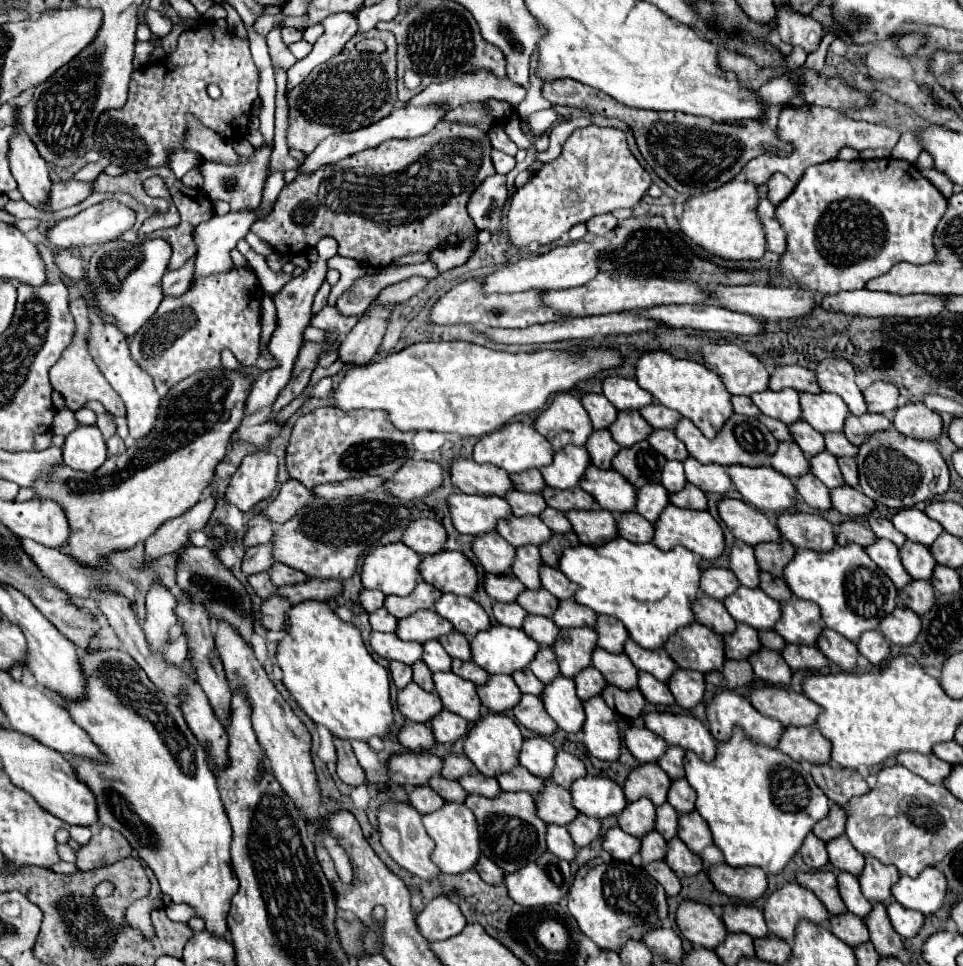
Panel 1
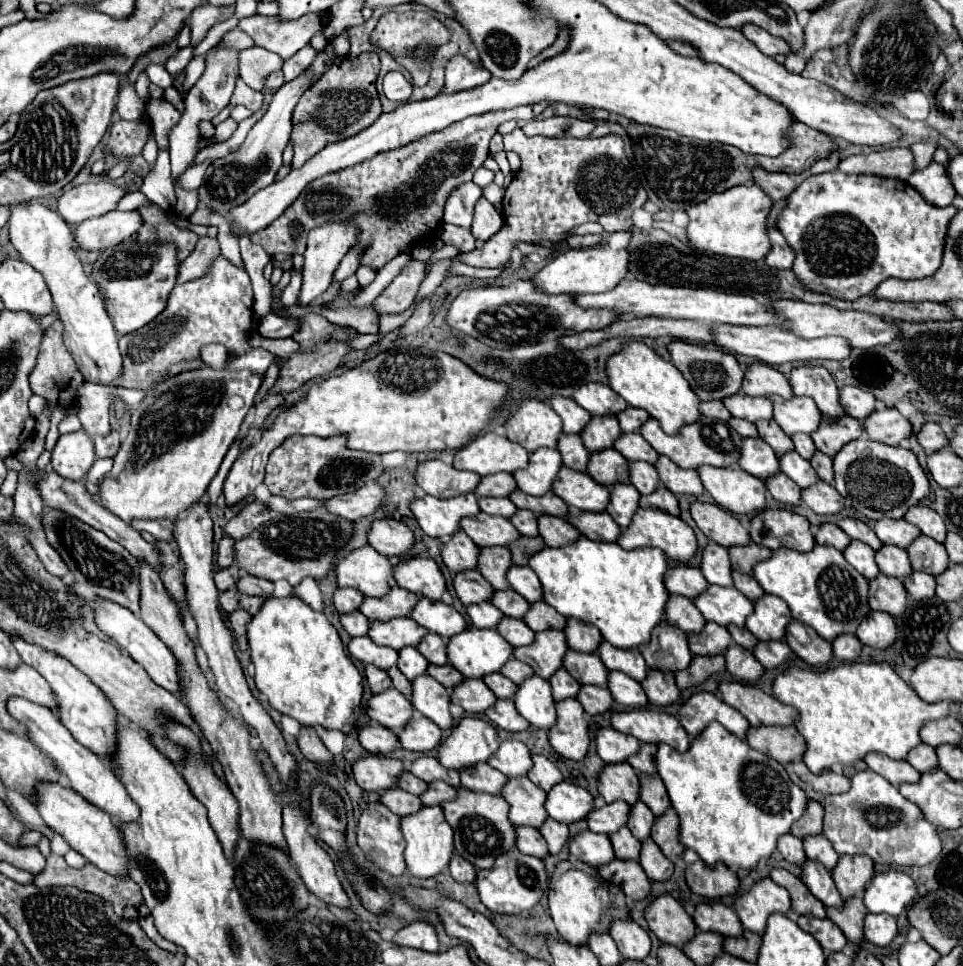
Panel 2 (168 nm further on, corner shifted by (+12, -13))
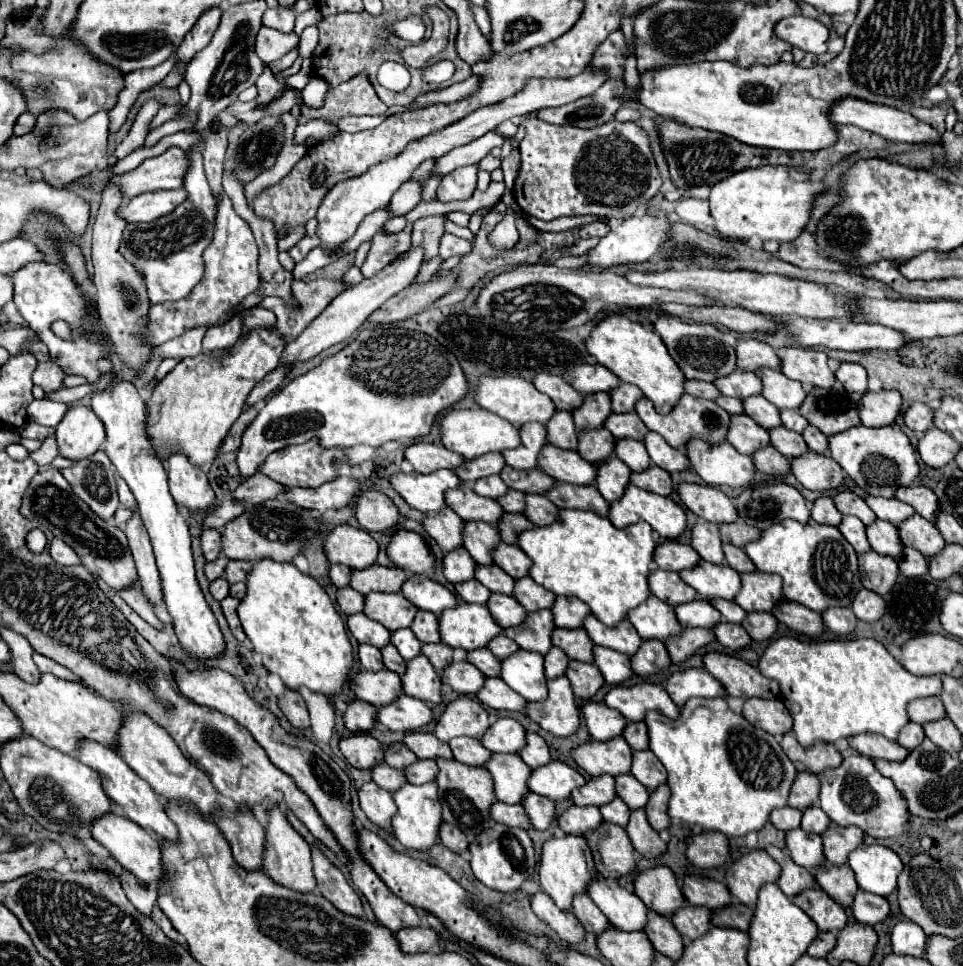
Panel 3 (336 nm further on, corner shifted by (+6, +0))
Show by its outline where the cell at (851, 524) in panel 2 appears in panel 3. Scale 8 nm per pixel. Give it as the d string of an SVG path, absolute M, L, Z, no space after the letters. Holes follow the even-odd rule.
M839 492L835 496L835 506L841 514L853 514L857 516L865 526L869 526L877 516L871 512L871 508L865 504L863 498L859 498L853 492Z

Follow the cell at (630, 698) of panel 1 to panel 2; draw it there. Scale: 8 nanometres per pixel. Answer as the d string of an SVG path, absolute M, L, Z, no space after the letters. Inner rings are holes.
M583 685L575 699L581 703L585 713L589 713L589 715L605 713L613 705L613 697L611 697L609 689L595 687L595 685Z

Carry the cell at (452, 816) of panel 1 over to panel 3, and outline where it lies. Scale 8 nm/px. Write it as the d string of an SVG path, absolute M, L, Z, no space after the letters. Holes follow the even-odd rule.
M405 784L399 788L399 792L393 792L393 800L397 804L397 814L393 818L395 838L407 848L407 850L421 850L427 852L439 842L439 828L443 824L443 810L437 794L437 784Z

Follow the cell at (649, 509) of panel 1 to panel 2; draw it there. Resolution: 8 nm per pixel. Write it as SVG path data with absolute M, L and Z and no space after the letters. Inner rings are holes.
M613 485L611 493L609 493L609 505L607 505L607 513L613 517L613 521L619 527L627 527L631 523L633 513L639 509L639 493L637 489L633 489L633 485Z

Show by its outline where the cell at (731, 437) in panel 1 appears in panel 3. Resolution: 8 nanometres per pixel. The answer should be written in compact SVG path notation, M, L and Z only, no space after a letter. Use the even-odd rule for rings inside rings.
M683 394L683 400L679 400L679 404L671 410L671 414L663 416L659 412L655 412L655 406L651 404L651 400L643 398L639 400L639 404L635 406L635 412L639 414L639 418L645 422L645 426L651 432L661 434L667 444L671 444L677 450L685 450L685 446L689 444L689 440L699 438L703 442L709 444L721 444L727 440L727 430L729 430L729 422L731 422L731 414L727 414L721 406L717 406L713 400L703 400L703 398L695 398L689 394Z

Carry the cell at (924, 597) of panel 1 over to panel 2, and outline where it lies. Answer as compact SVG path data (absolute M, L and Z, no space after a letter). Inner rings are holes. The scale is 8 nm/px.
M879 573L869 581L869 607L899 617L907 605L907 591L897 577L885 577Z

